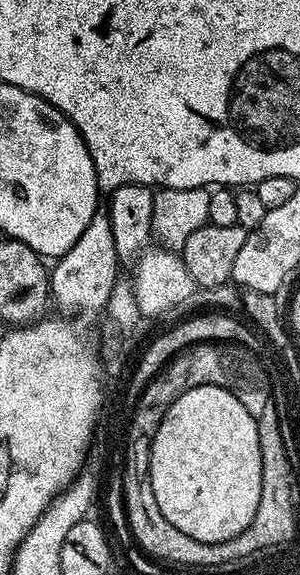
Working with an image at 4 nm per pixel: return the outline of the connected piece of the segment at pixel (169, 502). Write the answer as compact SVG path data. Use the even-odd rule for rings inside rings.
M198 386L185 390L165 412L151 441L151 483L153 496L157 496L157 508L161 508L165 520L169 520L177 532L185 532L193 536L193 540L205 540L205 544L241 536L241 532L253 524L253 516L257 516L257 504L263 491L258 421L249 416L245 404L225 388Z

